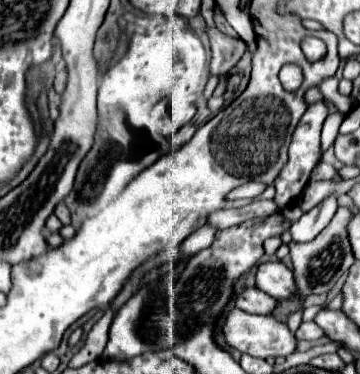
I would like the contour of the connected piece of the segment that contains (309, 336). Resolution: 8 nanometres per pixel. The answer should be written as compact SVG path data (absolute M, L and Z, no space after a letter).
M302 322L298 328L298 334L296 334L298 340L318 340L322 336L326 336L326 334L314 322Z

